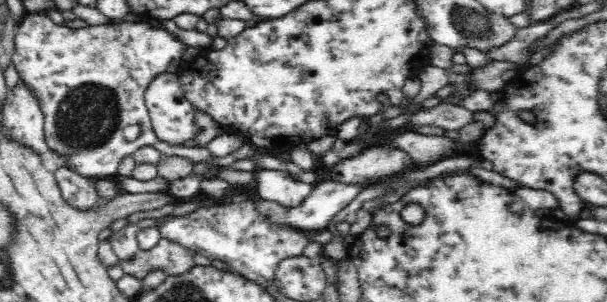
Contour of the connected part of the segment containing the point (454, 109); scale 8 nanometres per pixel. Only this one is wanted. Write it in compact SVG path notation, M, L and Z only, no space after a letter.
M439 103L432 109L418 110L416 114L409 118L410 124L416 128L422 126L439 126L445 131L455 130L458 132L467 124L476 121L475 113L464 108L450 103Z

